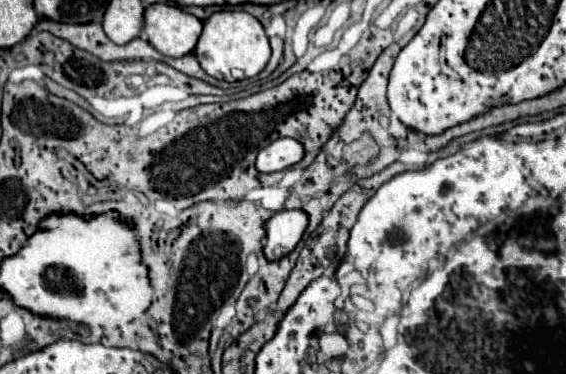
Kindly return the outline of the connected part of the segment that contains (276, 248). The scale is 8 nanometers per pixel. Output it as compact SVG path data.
M283 210L273 214L265 222L263 256L267 260L283 258L297 246L305 228L307 228L307 214L301 210Z

